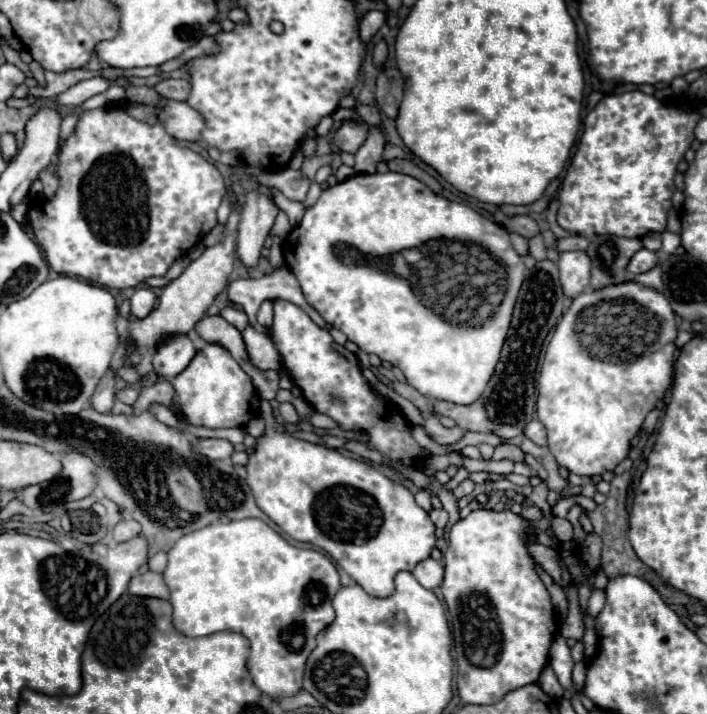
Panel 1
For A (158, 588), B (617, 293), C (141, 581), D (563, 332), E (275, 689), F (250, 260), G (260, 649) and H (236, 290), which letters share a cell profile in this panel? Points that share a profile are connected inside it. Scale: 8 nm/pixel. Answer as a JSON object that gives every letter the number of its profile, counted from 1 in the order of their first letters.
{"A":1,"B":2,"C":1,"D":2,"E":3,"F":4,"G":3,"H":5}

